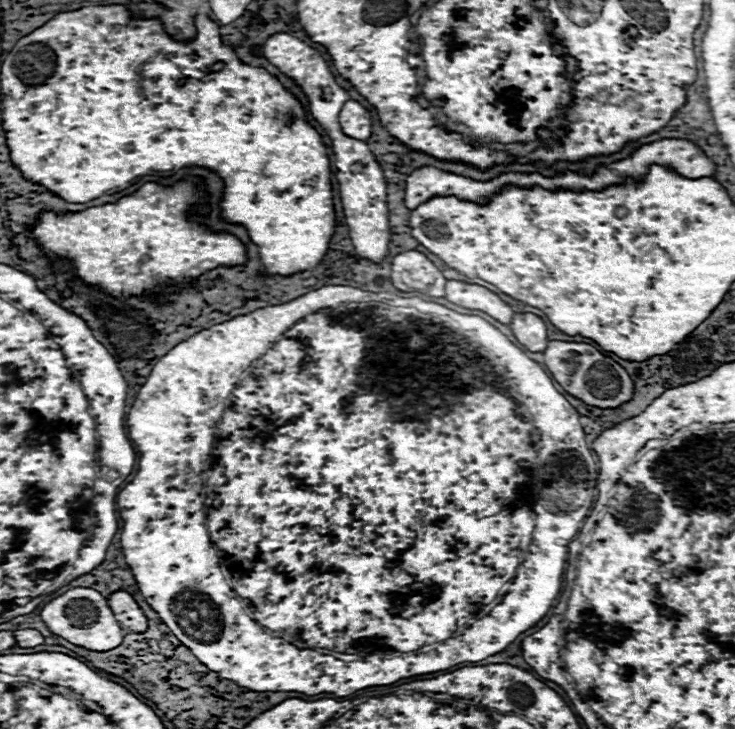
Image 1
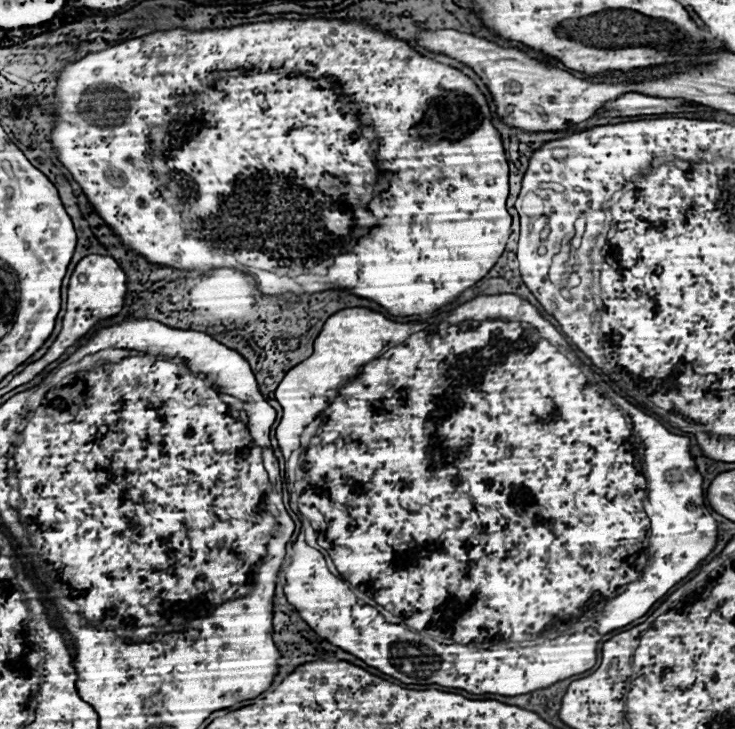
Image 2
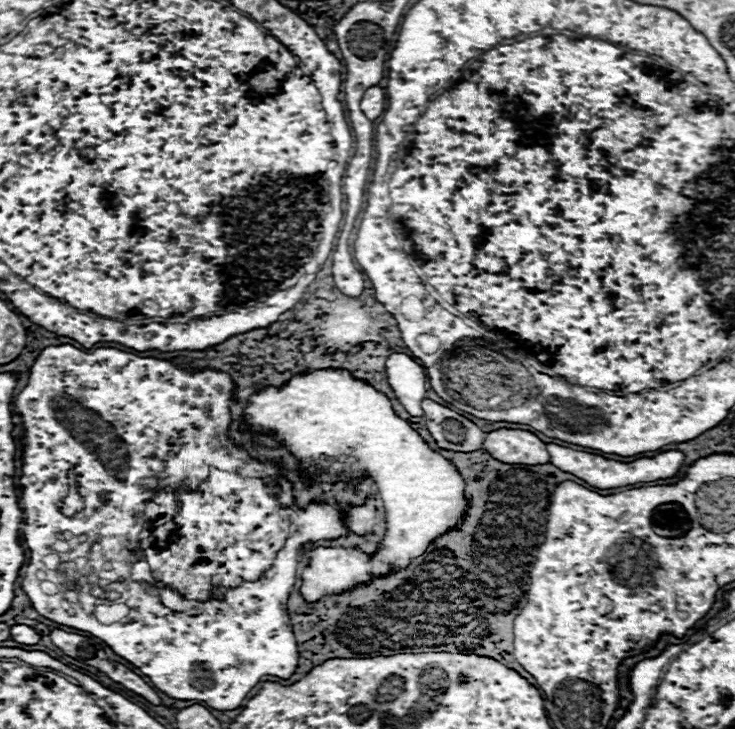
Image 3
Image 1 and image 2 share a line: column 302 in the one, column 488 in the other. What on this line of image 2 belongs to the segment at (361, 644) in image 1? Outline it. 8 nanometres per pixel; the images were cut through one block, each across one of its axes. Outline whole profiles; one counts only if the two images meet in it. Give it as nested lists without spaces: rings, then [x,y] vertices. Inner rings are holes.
[[[494,294],[494,296],[476,296],[476,298],[472,298],[472,300],[468,300],[468,302],[460,304],[460,306],[456,306],[454,310],[445,313],[443,312],[441,314],[443,315],[432,316],[425,322],[414,321],[402,323],[394,322],[394,320],[386,318],[384,314],[374,312],[374,310],[370,310],[370,308],[346,308],[346,310],[340,310],[340,312],[332,314],[332,316],[326,320],[324,328],[320,330],[318,338],[314,341],[312,356],[306,358],[304,362],[286,372],[282,382],[280,382],[280,386],[276,388],[276,400],[278,400],[278,403],[282,406],[282,410],[284,410],[282,420],[280,420],[278,428],[276,428],[276,436],[278,436],[278,446],[280,446],[280,450],[285,460],[289,459],[290,454],[292,454],[296,448],[301,447],[298,438],[302,436],[304,428],[306,428],[316,416],[322,420],[322,422],[318,424],[318,428],[316,428],[316,436],[310,438],[310,444],[308,444],[308,448],[306,448],[306,452],[304,452],[304,458],[300,458],[298,472],[302,474],[302,480],[308,482],[308,486],[302,490],[302,494],[300,494],[300,498],[298,498],[298,506],[300,506],[300,512],[302,512],[308,520],[312,520],[312,526],[314,526],[316,532],[318,532],[320,546],[328,550],[330,558],[334,560],[338,572],[340,572],[342,578],[344,578],[344,580],[342,580],[342,578],[336,578],[334,574],[330,574],[324,556],[318,550],[309,546],[306,541],[304,541],[303,532],[300,532],[298,538],[296,538],[296,542],[294,542],[292,546],[293,550],[292,556],[290,556],[290,564],[288,564],[288,568],[282,572],[282,578],[284,578],[284,594],[286,594],[286,600],[296,608],[296,612],[300,614],[300,618],[302,618],[302,620],[304,620],[318,636],[322,636],[324,640],[328,640],[328,642],[332,642],[334,646],[342,648],[344,652],[354,654],[356,658],[364,660],[368,666],[378,668],[380,672],[398,678],[398,680],[404,682],[404,684],[440,684],[440,686],[446,686],[446,688],[460,688],[460,690],[466,690],[466,692],[472,692],[472,694],[500,694],[500,696],[528,694],[530,690],[540,690],[540,688],[552,686],[552,684],[556,684],[556,682],[560,682],[560,680],[564,680],[564,678],[568,678],[568,676],[582,674],[582,672],[586,672],[586,670],[590,670],[590,668],[594,667],[596,664],[596,648],[598,648],[600,638],[602,638],[604,634],[612,632],[614,628],[622,628],[622,626],[626,626],[626,624],[630,624],[630,622],[642,618],[642,616],[650,610],[650,606],[654,606],[662,596],[666,596],[666,594],[670,592],[670,588],[674,588],[674,584],[678,584],[678,582],[680,582],[682,578],[686,578],[692,570],[696,570],[696,568],[700,566],[700,562],[702,562],[702,560],[714,550],[714,546],[716,546],[718,524],[716,524],[716,520],[712,518],[712,514],[710,514],[710,510],[708,510],[708,506],[706,506],[706,502],[704,502],[704,490],[702,490],[704,478],[702,478],[702,474],[698,472],[696,462],[694,462],[694,458],[692,458],[692,454],[690,454],[690,438],[672,434],[672,432],[670,432],[668,428],[664,428],[654,416],[642,412],[638,406],[634,406],[634,404],[630,404],[630,402],[626,402],[626,412],[624,412],[624,408],[622,408],[622,404],[620,404],[620,400],[624,400],[622,396],[612,394],[612,392],[600,392],[600,390],[602,390],[602,382],[604,382],[602,376],[600,376],[598,372],[594,372],[590,366],[586,366],[586,364],[576,356],[576,352],[572,352],[572,350],[558,350],[558,344],[569,344],[569,342],[561,332],[558,332],[558,330],[542,316],[542,314],[538,314],[536,306],[532,306],[528,300],[522,299],[518,294]],[[482,318],[504,318],[509,321],[518,320],[518,322],[480,322],[476,328],[462,328],[462,326],[458,326],[462,320],[482,320]],[[522,322],[530,322],[530,326],[534,326],[536,330],[534,330],[534,328],[522,328]],[[414,330],[420,330],[420,332],[414,332]],[[538,332],[540,332],[540,334],[538,334]],[[410,334],[412,334],[412,336],[410,336]],[[408,336],[410,336],[410,338],[408,338]],[[542,336],[544,336],[544,338],[542,338]],[[402,338],[404,338],[406,342],[404,342]],[[546,338],[550,338],[550,342],[548,342]],[[388,342],[394,342],[394,344],[402,342],[402,344],[390,348],[390,350],[384,352],[380,358],[376,358],[376,356],[380,354],[380,350],[382,350]],[[552,342],[554,342],[556,346],[554,346]],[[374,358],[376,358],[376,360],[374,360]],[[366,362],[370,362],[370,364],[366,364]],[[362,366],[364,366],[364,368],[360,370],[360,367]],[[359,370],[360,372],[358,372]],[[348,380],[350,380],[350,382],[348,382]],[[346,382],[348,382],[348,384],[346,384]],[[344,384],[346,384],[346,386],[344,386]],[[338,386],[342,386],[342,388],[338,390]],[[592,386],[594,386],[594,388],[592,388]],[[596,390],[598,390],[598,392],[596,392]],[[530,392],[536,392],[536,394],[530,394]],[[334,394],[338,394],[338,396],[334,398]],[[330,398],[334,398],[334,400],[330,402]],[[328,404],[330,404],[330,406],[328,406]],[[326,406],[328,406],[328,408],[326,408]],[[322,410],[324,410],[324,412],[322,412]],[[320,412],[322,412],[322,414],[320,414]],[[370,412],[372,412],[372,414],[370,414]],[[404,412],[406,412],[408,416],[404,416]],[[630,418],[632,418],[632,426],[630,426]],[[634,430],[638,430],[638,432],[642,434],[642,438],[640,438],[640,434],[634,434]],[[642,442],[644,442],[644,446],[642,446]],[[540,466],[542,466],[542,468],[540,468]],[[646,480],[648,480],[648,486],[646,486]],[[650,538],[652,541],[651,545]],[[648,558],[650,558],[650,562],[648,562]],[[388,560],[390,560],[390,562],[388,562]],[[646,562],[648,562],[648,564],[646,564]],[[644,568],[646,568],[646,574],[644,574]],[[642,574],[644,574],[644,576],[642,576]],[[638,578],[640,578],[640,580],[638,580]],[[346,580],[350,582],[350,586],[356,586],[356,588],[362,586],[362,588],[364,588],[364,594],[368,594],[374,602],[378,602],[380,606],[384,606],[388,612],[406,618],[406,620],[404,620],[406,626],[414,628],[414,632],[426,632],[426,634],[430,634],[430,636],[436,636],[436,634],[442,636],[442,634],[452,632],[450,638],[452,638],[452,642],[456,643],[438,646],[438,642],[432,640],[430,636],[410,634],[410,630],[402,630],[402,626],[386,622],[384,616],[376,614],[374,608],[370,608],[370,606],[367,606],[367,604],[361,600],[356,601],[354,592],[350,590],[350,586],[346,586]],[[630,582],[634,582],[634,584],[630,584]],[[628,584],[630,584],[630,586],[628,586]],[[624,586],[626,586],[626,590],[624,590]],[[288,590],[294,590],[294,592],[288,592]],[[296,590],[298,590],[298,592],[296,592]],[[616,590],[622,592],[622,594],[618,594],[618,598],[614,598],[614,602],[610,602],[612,596],[614,596],[612,592],[616,592]],[[606,602],[610,602],[610,604],[608,604],[608,610],[606,610]],[[396,606],[400,606],[400,608],[396,608]],[[402,606],[406,606],[404,612],[402,612]],[[618,610],[620,610],[620,612],[618,612]],[[604,612],[606,612],[606,614],[604,614]],[[568,622],[572,623],[568,624]],[[578,622],[582,622],[582,626],[588,626],[588,624],[590,624],[590,627],[584,628],[583,631],[580,631],[580,629],[579,631],[577,629],[573,630],[571,626],[573,624],[578,624]],[[500,634],[502,634],[502,640],[506,640],[506,642],[528,642],[528,640],[534,640],[534,642],[530,642],[531,645],[520,645],[515,643],[513,646],[514,648],[510,648],[510,644],[497,643],[496,646],[486,648],[486,650],[474,650],[474,646],[470,646],[470,644],[482,644],[482,642],[488,642],[488,644],[490,644],[490,642],[500,642]],[[560,636],[562,636],[562,638],[560,638]],[[550,638],[554,638],[554,640],[550,640]],[[544,640],[546,640],[546,642],[544,642]],[[566,658],[568,658],[568,660],[566,660]]]

